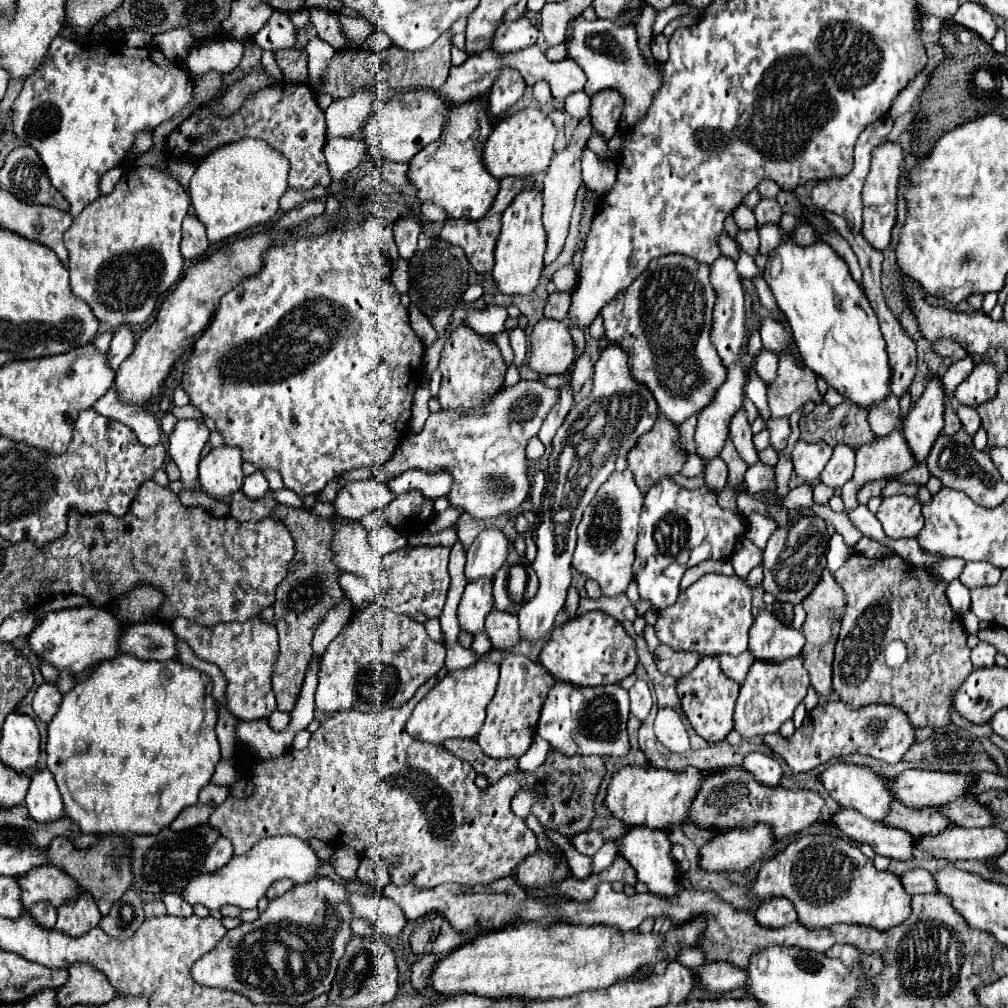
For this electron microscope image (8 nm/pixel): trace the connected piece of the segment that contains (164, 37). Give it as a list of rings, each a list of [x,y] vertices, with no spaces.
[[[175,29],[175,31],[165,31],[155,35],[155,47],[167,55],[167,59],[185,59],[189,49],[195,45],[195,39],[191,31]]]

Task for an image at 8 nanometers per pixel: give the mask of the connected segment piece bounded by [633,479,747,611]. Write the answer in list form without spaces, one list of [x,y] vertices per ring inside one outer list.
[[[661,479],[647,491],[639,521],[633,575],[641,599],[659,611],[669,607],[679,595],[683,573],[705,559],[729,559],[745,531],[747,519],[739,511],[721,509],[715,491],[707,487],[685,489],[671,479]]]

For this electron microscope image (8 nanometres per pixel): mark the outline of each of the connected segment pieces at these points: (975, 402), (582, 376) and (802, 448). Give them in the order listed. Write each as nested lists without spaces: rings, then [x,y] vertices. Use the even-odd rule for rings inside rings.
[[[981,361],[975,365],[973,373],[955,389],[955,399],[969,407],[979,407],[995,397],[995,387],[999,383],[999,373],[991,361]]]
[[[583,353],[573,368],[573,377],[571,383],[573,395],[580,391],[584,382],[589,378],[590,372],[592,371],[593,366],[590,355],[588,353]]]
[[[797,441],[793,451],[791,451],[791,461],[795,467],[795,473],[807,481],[807,483],[815,483],[821,475],[821,471],[825,469],[827,461],[831,459],[833,447],[817,441],[817,443],[805,443],[805,441]]]

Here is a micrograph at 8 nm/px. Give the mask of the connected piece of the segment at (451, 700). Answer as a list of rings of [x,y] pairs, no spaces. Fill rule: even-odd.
[[[479,661],[471,667],[449,671],[415,707],[411,719],[405,725],[407,733],[411,733],[419,741],[435,745],[451,737],[473,739],[483,727],[485,707],[493,697],[497,679],[499,679],[499,663],[495,661]]]

